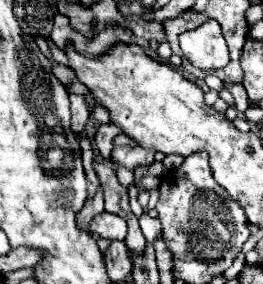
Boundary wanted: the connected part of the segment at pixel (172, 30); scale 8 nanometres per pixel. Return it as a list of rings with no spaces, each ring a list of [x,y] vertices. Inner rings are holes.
[[[179,16],[178,19],[170,19],[170,21],[164,21],[164,33],[166,33],[166,39],[172,47],[172,53],[182,57],[182,51],[178,47],[179,35],[182,33],[182,17]]]

